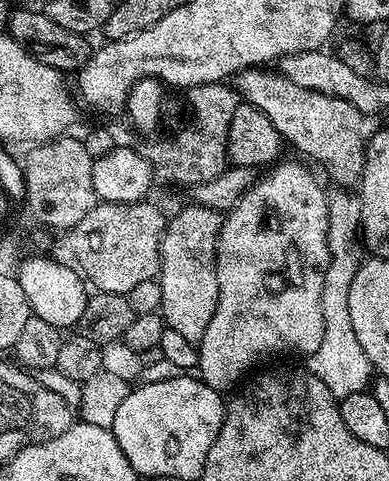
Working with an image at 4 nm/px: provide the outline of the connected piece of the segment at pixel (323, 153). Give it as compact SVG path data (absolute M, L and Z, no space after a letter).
M264 66L245 68L235 77L234 87L247 103L262 110L270 122L274 122L274 130L284 139L285 145L297 148L309 161L317 160L328 171L330 179L344 190L352 190L359 185L360 175L364 172L364 149L366 147L366 131L364 124L366 117L350 102L346 102L337 96L327 96L318 90L306 90L306 86L294 86L290 78L281 76L279 71L269 70Z

